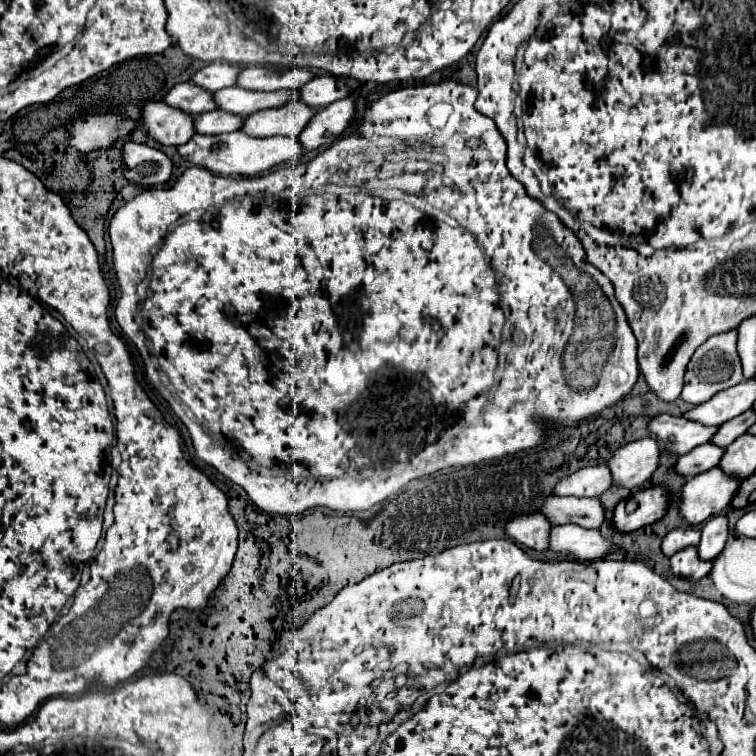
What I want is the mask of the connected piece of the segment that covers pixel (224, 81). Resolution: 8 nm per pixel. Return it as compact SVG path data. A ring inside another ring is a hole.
M212 62L202 70L198 70L192 82L206 88L208 92L218 92L222 88L234 86L240 72L242 72L242 66L234 66L228 62Z

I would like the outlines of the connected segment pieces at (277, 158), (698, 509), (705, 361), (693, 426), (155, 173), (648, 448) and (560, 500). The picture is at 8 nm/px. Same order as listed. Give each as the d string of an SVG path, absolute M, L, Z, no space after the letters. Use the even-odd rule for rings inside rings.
M232 132L232 134L216 134L216 136L204 136L196 134L190 142L178 146L180 156L184 156L188 162L202 166L214 174L222 176L258 176L278 164L286 162L298 162L304 156L304 148L296 138L284 138L284 136L272 136L272 138L254 138L246 132Z
M710 468L690 478L682 490L682 516L688 524L700 526L730 506L740 484L742 480L738 476L726 474L722 468Z
M730 330L730 332L724 332L724 334L712 336L710 340L706 340L706 344L702 344L694 352L694 356L688 364L686 384L684 384L684 390L682 390L682 396L680 396L682 400L686 400L690 404L702 404L702 402L708 402L714 394L726 390L730 386L736 386L744 380L736 342L738 342L738 330Z
M660 414L650 420L648 428L650 434L658 436L658 440L664 442L670 452L682 456L692 448L710 442L720 426L704 426L696 420L688 420L682 416Z
M124 144L124 166L128 168L124 174L130 182L142 186L158 186L166 184L172 176L172 160L146 144Z
M642 438L616 450L612 460L608 462L614 484L622 488L642 486L660 466L660 452L662 446L654 438Z
M552 496L542 506L552 524L578 524L584 528L600 528L604 524L604 506L598 498Z

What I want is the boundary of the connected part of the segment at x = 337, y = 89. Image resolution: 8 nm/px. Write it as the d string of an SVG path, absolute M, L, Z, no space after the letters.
M316 76L300 88L302 102L312 104L314 108L324 108L336 100L350 96L350 86L336 76Z

